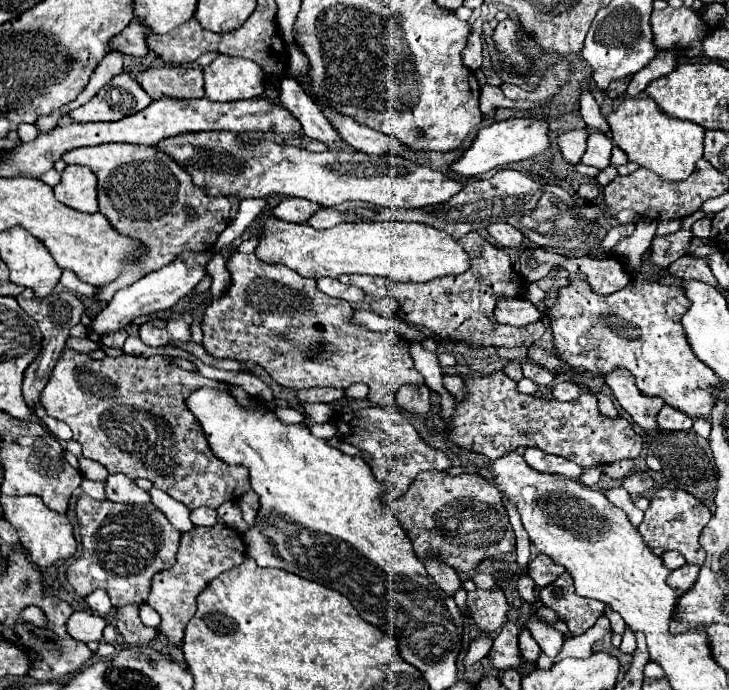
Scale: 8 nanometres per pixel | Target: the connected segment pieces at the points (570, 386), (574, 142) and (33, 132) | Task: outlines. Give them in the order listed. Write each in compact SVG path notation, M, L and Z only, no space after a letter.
M560 382L556 388L554 388L554 398L556 400L562 400L562 402L570 402L570 400L576 400L580 394L588 392L588 386L586 384L576 384L576 382Z
M584 128L564 132L564 134L558 136L558 146L560 146L562 156L568 164L578 164L580 162L580 156L586 150L586 138L588 138L588 132Z
M20 124L18 126L18 134L22 138L22 142L30 142L30 140L36 140L40 130L36 126L30 126L30 124Z

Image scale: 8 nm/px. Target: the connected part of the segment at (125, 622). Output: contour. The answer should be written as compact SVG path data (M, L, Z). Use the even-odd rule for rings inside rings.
M136 604L118 608L116 628L128 646L144 646L150 640L154 640L154 636L156 636L156 628L144 626L142 620L138 618L138 606Z

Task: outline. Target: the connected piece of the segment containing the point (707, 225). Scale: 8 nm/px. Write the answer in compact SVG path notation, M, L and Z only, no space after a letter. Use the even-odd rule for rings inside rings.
M708 216L696 220L694 226L692 226L692 234L698 236L698 238L708 238L710 232L712 232L712 220Z

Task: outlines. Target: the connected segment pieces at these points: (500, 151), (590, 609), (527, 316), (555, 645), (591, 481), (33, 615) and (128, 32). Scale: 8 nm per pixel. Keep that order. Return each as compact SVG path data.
M508 118L502 122L488 124L488 126L480 128L474 144L468 148L468 152L464 152L460 156L460 160L456 164L452 164L452 168L462 176L476 176L476 174L488 172L496 166L536 158L536 156L548 152L548 148L550 148L548 132L550 132L548 124L538 118Z
M568 572L558 576L554 584L548 584L548 588L540 588L538 598L544 606L554 610L558 616L562 616L572 636L586 632L604 614L604 606L606 606L598 600L578 596L574 592L572 576Z
M494 296L496 298L496 308L494 308L494 318L500 324L510 324L510 326L528 326L532 322L538 322L542 316L536 306L532 306L528 300L522 296L516 298L506 298L506 296Z
M530 616L530 620L528 620L526 626L528 626L530 634L534 636L534 640L538 642L538 646L542 648L542 652L546 652L546 654L552 656L552 658L560 652L562 642L564 642L564 636L562 636L560 632L556 632L550 624L542 622L542 620L536 618L536 616Z
M594 464L594 466L588 466L588 468L584 468L584 472L582 472L582 478L578 478L578 480L580 480L584 486L594 486L594 484L600 480L602 472L604 472L602 464Z
M26 606L20 612L20 616L22 616L24 622L30 622L34 626L46 626L46 614L42 610L38 610L36 606Z
M134 20L126 30L122 30L118 36L114 36L112 50L120 50L122 54L130 54L136 58L146 56L148 46L146 46L146 26L142 26L138 20Z

